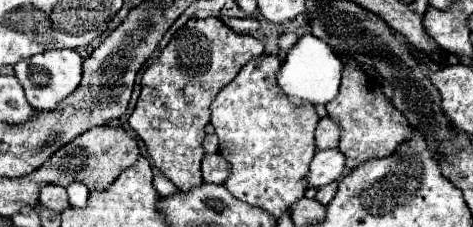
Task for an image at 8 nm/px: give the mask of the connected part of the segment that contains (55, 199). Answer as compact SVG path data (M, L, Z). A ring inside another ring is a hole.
M44 185L44 189L40 191L40 205L44 205L50 211L64 211L68 207L68 195L64 187L58 185Z

